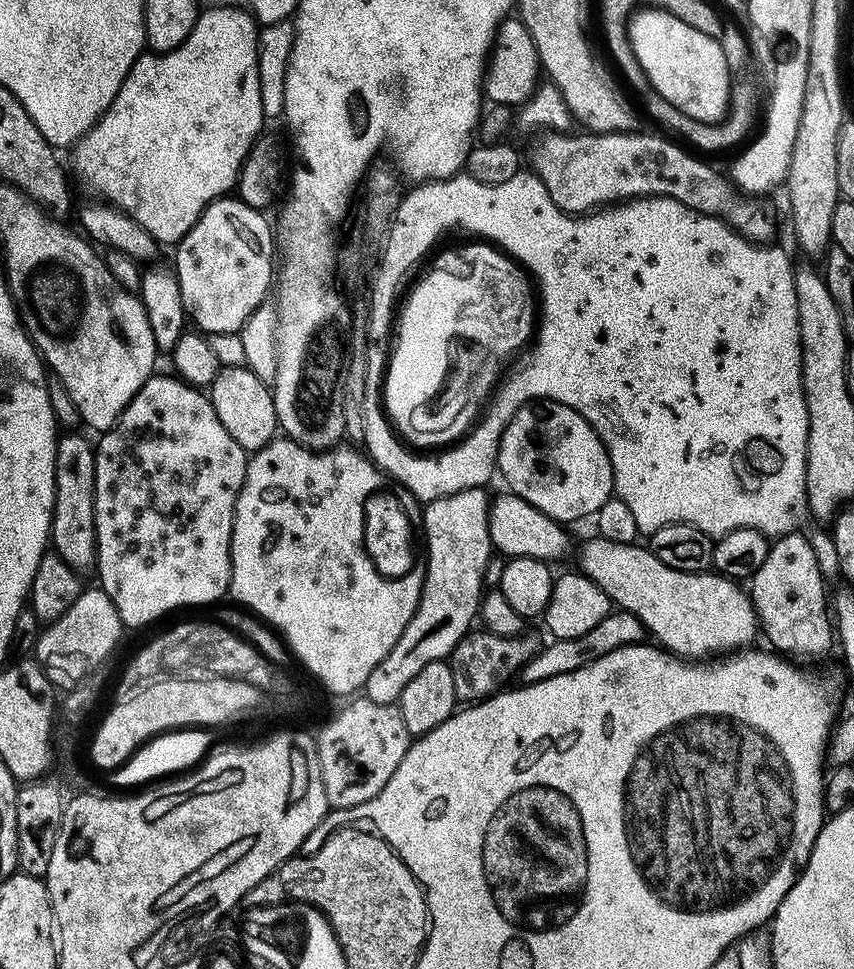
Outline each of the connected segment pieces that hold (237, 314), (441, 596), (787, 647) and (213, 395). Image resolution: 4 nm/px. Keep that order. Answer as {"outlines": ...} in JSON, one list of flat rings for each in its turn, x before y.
{"outlines":[[[221,198,213,202,198,218,198,222,194,222,194,226,186,235,180,239,179,244,175,245,174,252,176,252,176,266,174,265,174,273,177,282,181,286,182,302,187,308,187,315,194,318,200,325,199,331,204,334,213,334,212,332,232,332,232,334,239,333,243,328,244,323,251,318,257,310,263,306,269,299,268,291,273,291,274,288,274,274,272,278,272,228,268,225,268,220,264,217,265,213,259,208,251,208,246,201,239,198]],[[471,488,462,490,458,494,443,496,437,500,427,501,424,508,424,546,426,559,424,562,424,585,420,591,420,601,398,642,394,642,392,649,386,654,381,664,376,664,370,670,370,678,366,678,362,692,365,697,374,702,396,704,400,699,402,690,406,690,406,682,415,678,426,666,435,660,448,660,452,651,458,646,463,636,467,636,473,627,480,611,482,593,485,591,485,576,487,566,494,559,494,549,490,538,488,525,488,505,490,496,484,488]],[[797,530,794,532,788,532,785,536,779,536,771,541,768,553,766,554,766,562,762,562,762,566,758,566,758,570,755,574,750,577,750,595,752,597,752,605,756,610,756,619,758,621,759,627,768,635,768,640,773,649,777,653,783,654,785,657,791,658,796,662,804,662,800,660,816,660,819,656,824,656,827,654,831,648,834,648,834,624,830,619,830,592,824,589,824,583,826,583,826,577,823,570,820,569,820,563,818,558,814,554,814,546,812,545,811,539,807,535,803,536,805,533,803,531]],[[221,367,220,373,216,375,216,381,210,385,210,399,218,414,218,422,226,426,230,438,234,438,234,442,238,442,238,446,242,446,245,452,249,454,259,452,277,435,278,425,272,388,266,381,252,373,251,368]]]}

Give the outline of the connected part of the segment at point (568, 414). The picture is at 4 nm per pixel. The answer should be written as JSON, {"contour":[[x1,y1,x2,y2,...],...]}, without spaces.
{"contour":[[541,400,522,406,514,418,510,418,510,426,502,434,502,442,498,446,496,459,499,479,504,479,507,491,521,496,530,506,542,510,550,518,561,522,580,520,583,516,595,517,602,502,613,499,612,467,606,446,598,438,598,434,570,406,558,403,557,400]]}

